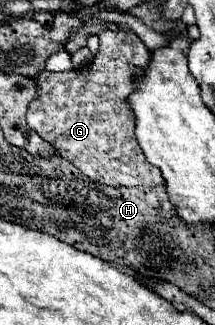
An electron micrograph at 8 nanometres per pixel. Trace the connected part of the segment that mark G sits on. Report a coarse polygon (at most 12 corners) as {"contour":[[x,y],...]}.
{"contour":[[101,33],[83,69],[35,77],[27,125],[89,179],[163,185],[127,105],[151,53]]}

